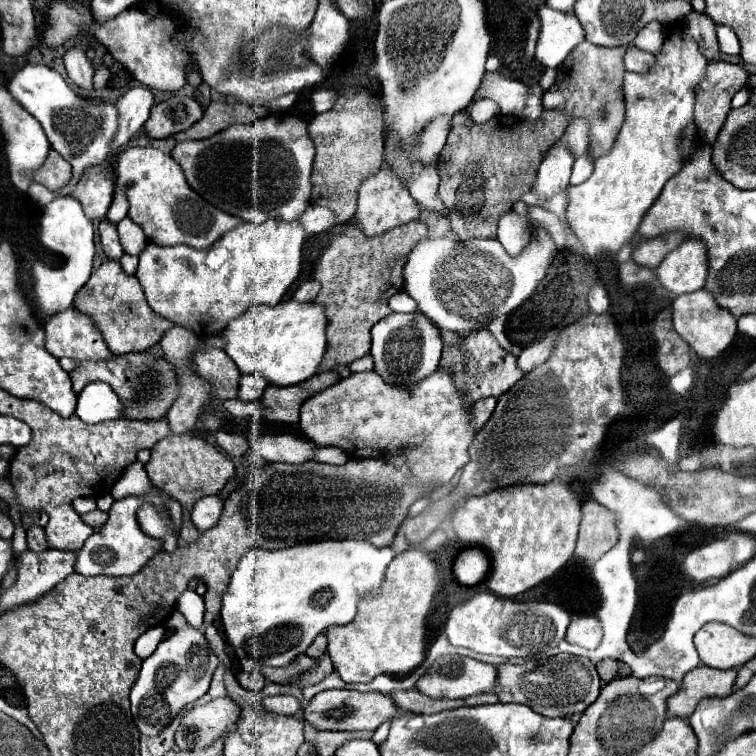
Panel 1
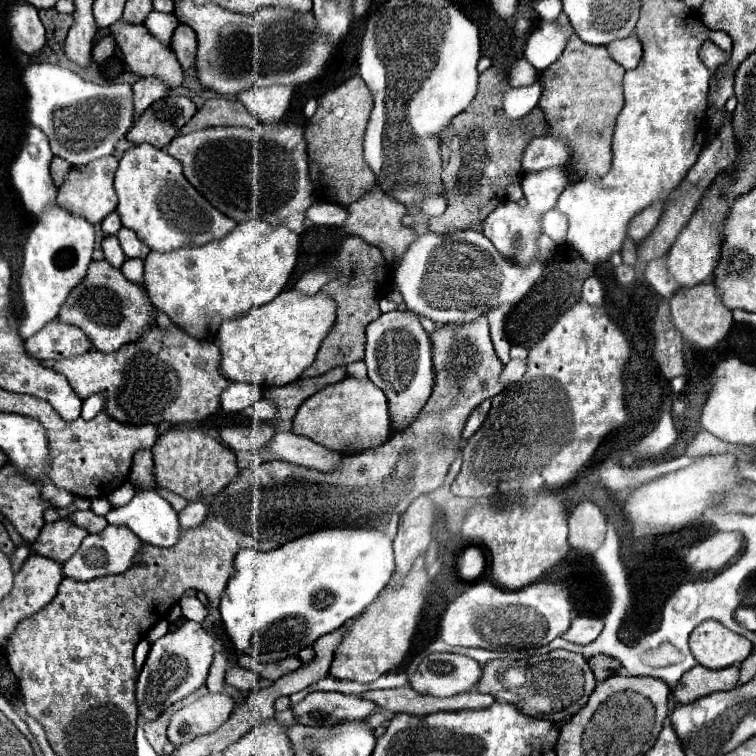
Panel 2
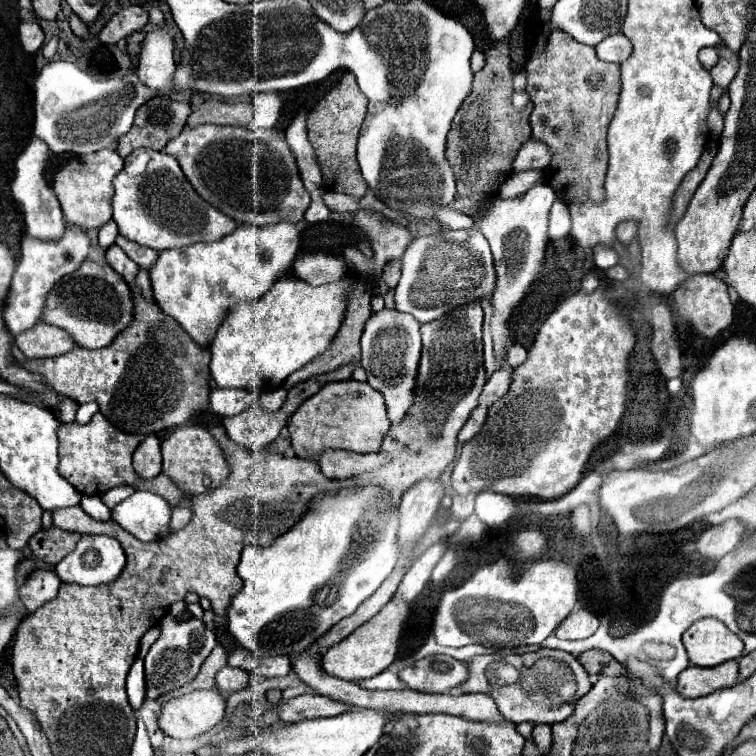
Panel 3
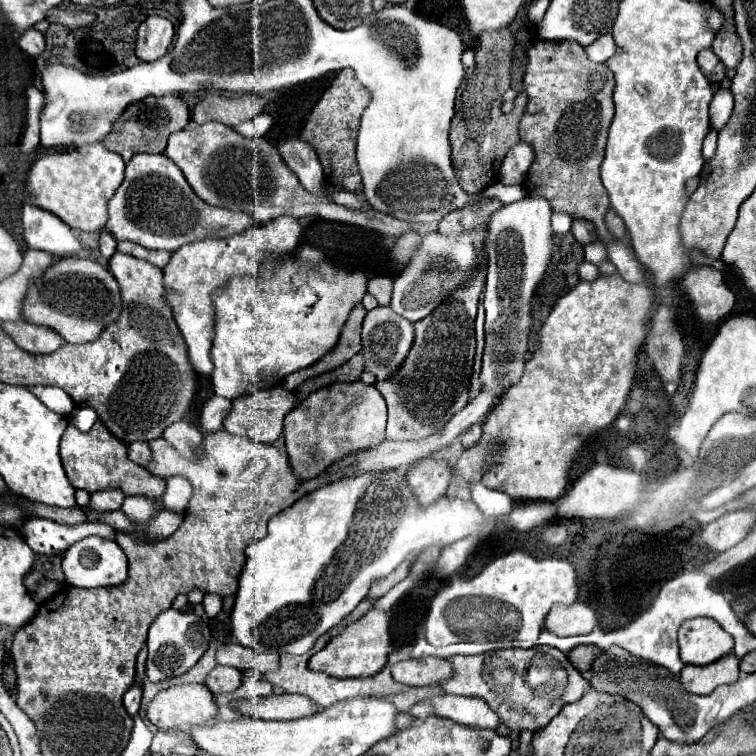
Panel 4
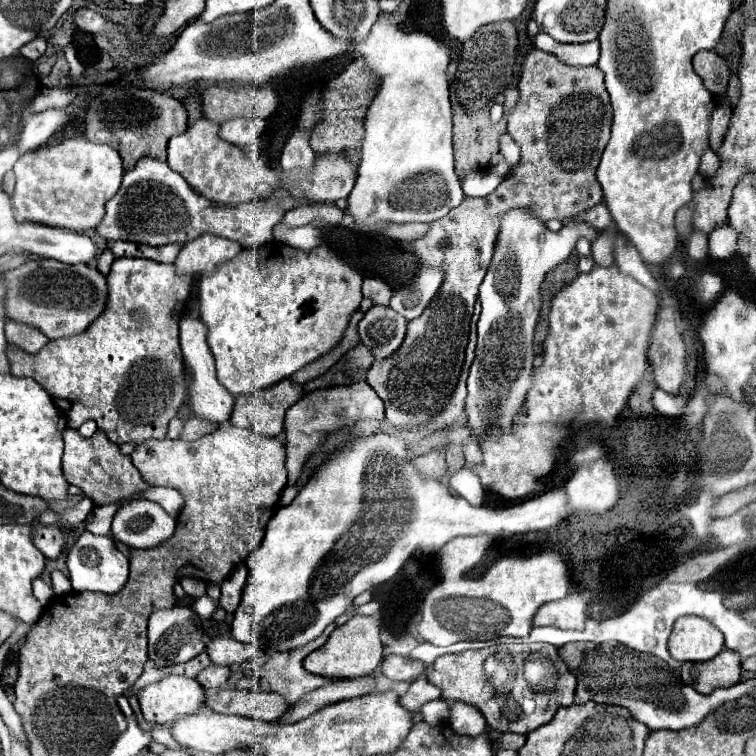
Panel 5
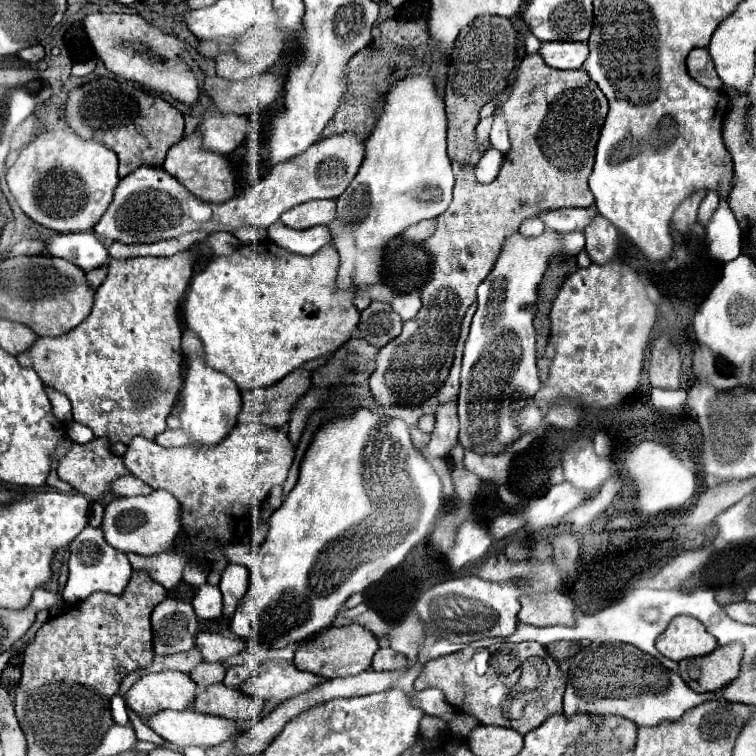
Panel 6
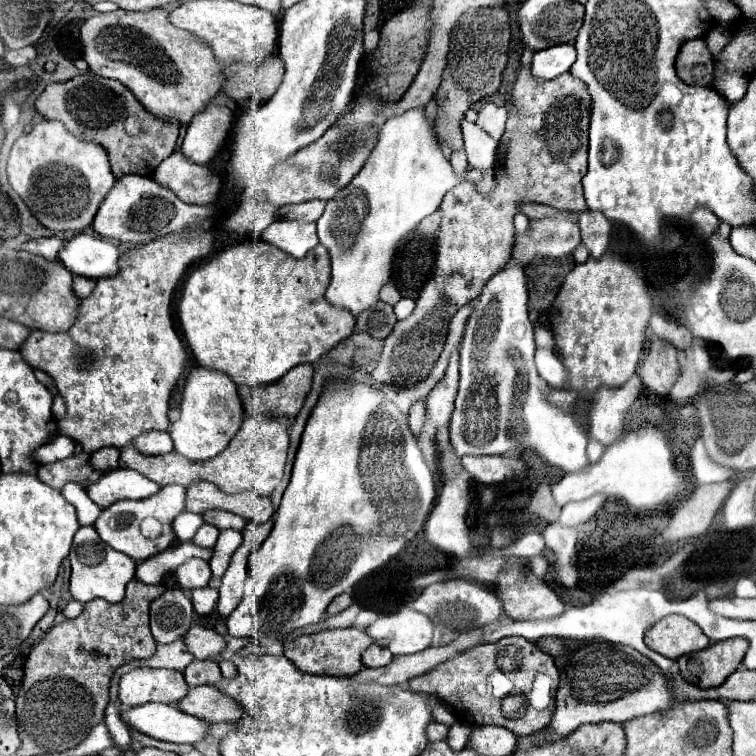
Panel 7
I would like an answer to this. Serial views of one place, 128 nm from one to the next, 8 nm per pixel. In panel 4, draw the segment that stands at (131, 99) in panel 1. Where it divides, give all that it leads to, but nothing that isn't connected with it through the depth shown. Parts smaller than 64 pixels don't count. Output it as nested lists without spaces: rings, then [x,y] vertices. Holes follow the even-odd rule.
[[[162,16],[146,18],[138,28],[138,42],[136,42],[136,56],[142,62],[158,60],[164,56],[174,38],[174,24]]]

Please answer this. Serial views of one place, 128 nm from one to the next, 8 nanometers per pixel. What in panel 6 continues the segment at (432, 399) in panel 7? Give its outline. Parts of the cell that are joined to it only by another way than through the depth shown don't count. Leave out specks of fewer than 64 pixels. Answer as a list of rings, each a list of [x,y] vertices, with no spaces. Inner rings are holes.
[[[448,400],[448,402],[440,404],[434,418],[436,418],[436,422],[434,422],[434,430],[430,434],[430,442],[426,446],[426,452],[430,456],[446,458],[448,450],[456,444],[456,436],[458,436],[456,400]]]

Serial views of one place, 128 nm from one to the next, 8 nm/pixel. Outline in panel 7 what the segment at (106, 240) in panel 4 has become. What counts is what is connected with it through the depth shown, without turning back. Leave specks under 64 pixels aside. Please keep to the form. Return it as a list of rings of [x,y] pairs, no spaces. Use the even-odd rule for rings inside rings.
[[[74,276],[74,284],[72,284],[72,290],[78,298],[86,298],[92,290],[94,290],[96,282],[94,280],[84,280],[82,276]]]

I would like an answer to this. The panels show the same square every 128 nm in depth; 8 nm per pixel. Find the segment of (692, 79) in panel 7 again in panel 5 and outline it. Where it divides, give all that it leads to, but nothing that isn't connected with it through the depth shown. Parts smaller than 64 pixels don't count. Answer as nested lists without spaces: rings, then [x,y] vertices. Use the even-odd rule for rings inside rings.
[[[704,50],[704,52],[698,52],[694,56],[692,64],[694,64],[694,72],[702,78],[704,86],[714,96],[726,92],[728,78],[730,78],[730,70],[726,66],[726,58],[722,58],[714,50]]]

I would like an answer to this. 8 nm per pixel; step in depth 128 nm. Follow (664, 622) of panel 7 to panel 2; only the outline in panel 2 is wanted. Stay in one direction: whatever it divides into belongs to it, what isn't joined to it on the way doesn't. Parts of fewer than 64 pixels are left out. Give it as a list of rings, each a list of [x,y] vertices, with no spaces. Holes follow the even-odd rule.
[[[706,620],[692,630],[690,650],[700,666],[720,670],[740,664],[752,652],[752,644],[720,622]]]

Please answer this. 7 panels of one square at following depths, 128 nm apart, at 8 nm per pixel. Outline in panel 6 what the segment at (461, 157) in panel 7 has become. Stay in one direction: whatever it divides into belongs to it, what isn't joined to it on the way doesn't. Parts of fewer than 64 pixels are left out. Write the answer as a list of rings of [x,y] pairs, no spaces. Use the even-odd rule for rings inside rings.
[[[530,54],[522,60],[510,98],[500,106],[500,110],[510,128],[512,146],[504,154],[504,164],[494,182],[476,182],[472,170],[466,166],[462,166],[460,176],[456,176],[452,202],[448,210],[438,216],[438,228],[434,236],[426,240],[434,270],[430,282],[422,290],[422,308],[412,320],[404,322],[400,336],[390,340],[378,352],[376,370],[370,376],[370,390],[380,404],[416,406],[442,386],[454,360],[454,346],[460,334],[460,322],[468,306],[476,302],[476,288],[492,270],[492,264],[496,262],[496,256],[504,246],[506,236],[518,232],[518,226],[524,218],[538,216],[542,210],[588,208],[594,202],[594,196],[588,188],[588,176],[592,172],[596,140],[600,124],[604,122],[608,112],[608,102],[584,70],[548,68],[540,54]]]

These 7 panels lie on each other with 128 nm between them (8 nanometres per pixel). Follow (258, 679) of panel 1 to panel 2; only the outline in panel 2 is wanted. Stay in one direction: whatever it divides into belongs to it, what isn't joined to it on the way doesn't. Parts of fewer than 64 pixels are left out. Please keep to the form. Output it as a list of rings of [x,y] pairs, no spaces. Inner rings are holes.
[[[232,666],[226,670],[226,684],[240,692],[252,692],[256,682],[258,682],[258,676],[252,670],[246,670],[240,666]]]

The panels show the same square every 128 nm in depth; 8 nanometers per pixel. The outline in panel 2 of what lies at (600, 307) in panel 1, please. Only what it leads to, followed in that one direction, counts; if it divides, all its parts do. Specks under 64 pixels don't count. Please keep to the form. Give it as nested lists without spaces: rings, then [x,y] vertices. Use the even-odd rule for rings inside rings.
[[[586,278],[584,280],[584,286],[582,286],[582,298],[588,302],[588,304],[602,304],[602,298],[604,298],[604,292],[602,292],[602,284],[598,278]]]

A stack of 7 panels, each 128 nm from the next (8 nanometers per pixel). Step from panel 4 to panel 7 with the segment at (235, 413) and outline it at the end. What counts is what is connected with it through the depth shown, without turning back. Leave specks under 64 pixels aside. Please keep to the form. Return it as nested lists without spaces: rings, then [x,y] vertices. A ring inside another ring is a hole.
[[[300,364],[292,368],[288,374],[284,374],[280,380],[268,384],[268,386],[258,386],[258,388],[244,388],[240,390],[240,398],[244,402],[244,408],[248,414],[266,414],[266,416],[296,416],[298,410],[304,404],[306,394],[310,392],[312,384],[312,366],[310,364]]]

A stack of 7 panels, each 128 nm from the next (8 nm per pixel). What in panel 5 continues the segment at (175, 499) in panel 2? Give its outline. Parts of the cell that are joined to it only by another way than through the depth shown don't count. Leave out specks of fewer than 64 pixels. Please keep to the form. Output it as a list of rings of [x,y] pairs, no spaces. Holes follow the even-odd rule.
[[[64,430],[64,456],[62,456],[62,472],[68,484],[78,486],[84,496],[88,496],[96,506],[128,500],[138,496],[148,484],[142,480],[138,470],[134,468],[130,456],[120,454],[118,446],[108,440],[104,432],[96,432],[92,438],[82,438],[76,430]]]

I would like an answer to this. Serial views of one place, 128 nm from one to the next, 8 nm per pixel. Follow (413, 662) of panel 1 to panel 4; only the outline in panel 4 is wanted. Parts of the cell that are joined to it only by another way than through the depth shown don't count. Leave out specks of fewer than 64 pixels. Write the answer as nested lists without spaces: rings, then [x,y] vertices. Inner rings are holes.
[[[376,608],[368,610],[368,614],[364,614],[360,620],[352,622],[350,626],[346,626],[338,636],[334,636],[326,644],[326,648],[316,652],[310,658],[308,668],[314,672],[324,672],[328,676],[336,676],[336,678],[358,678],[358,676],[372,676],[372,674],[380,672],[390,654],[388,622],[390,622],[388,612],[382,612]]]

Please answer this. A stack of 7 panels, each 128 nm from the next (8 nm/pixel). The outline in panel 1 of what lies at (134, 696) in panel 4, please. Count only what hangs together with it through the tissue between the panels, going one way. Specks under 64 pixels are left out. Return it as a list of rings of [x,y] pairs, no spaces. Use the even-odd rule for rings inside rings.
[[[156,626],[156,628],[150,628],[148,632],[144,632],[144,634],[136,640],[136,646],[134,646],[136,656],[142,658],[142,660],[148,658],[148,656],[154,652],[154,646],[160,644],[162,636],[164,636],[164,628],[162,628],[162,626]]]

